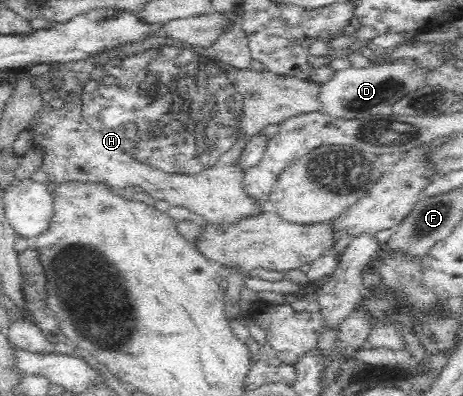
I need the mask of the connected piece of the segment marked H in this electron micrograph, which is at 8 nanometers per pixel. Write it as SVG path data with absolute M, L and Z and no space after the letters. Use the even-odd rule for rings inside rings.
M148 34L140 40L120 42L118 46L112 46L112 49L104 53L92 54L91 57L78 62L52 63L56 68L53 72L31 82L32 87L41 90L43 100L40 110L28 122L28 127L32 128L32 142L44 152L44 161L40 169L46 173L48 182L60 185L67 182L98 183L106 185L112 191L127 186L140 187L152 198L166 201L171 206L184 205L192 215L199 214L212 224L232 224L236 220L260 213L242 187L244 173L234 165L246 143L260 134L265 126L280 124L292 116L320 109L320 101L316 97L319 86L312 82L276 75L265 69L261 72L252 67L242 70L216 60L211 49L186 45L185 42L173 40L162 34ZM50 79L60 80L60 88L53 91ZM234 110L238 114L242 110L242 118L238 120L238 140L206 140L206 124L212 122L216 114L218 118L220 114L224 118L226 114L230 116L230 112L234 114ZM224 146L228 152L222 156L220 148L224 150ZM202 170L208 174L188 176L165 173Z

